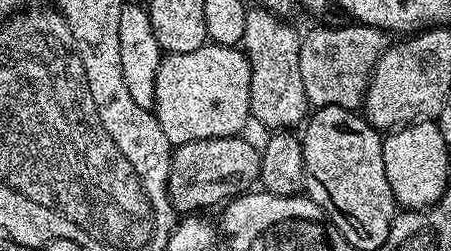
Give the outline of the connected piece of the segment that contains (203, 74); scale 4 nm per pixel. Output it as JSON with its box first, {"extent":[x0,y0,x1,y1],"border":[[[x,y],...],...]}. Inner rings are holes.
{"extent":[154,41,252,145],"border":[[[211,41],[204,46],[194,49],[194,53],[174,53],[173,55],[165,54],[158,65],[158,73],[154,77],[154,114],[158,125],[162,125],[162,133],[166,133],[166,141],[174,145],[189,143],[190,141],[206,141],[214,137],[230,137],[231,135],[240,135],[243,127],[250,123],[252,110],[250,109],[250,73],[252,66],[250,61],[245,57],[243,50],[239,46],[223,47]]]}

